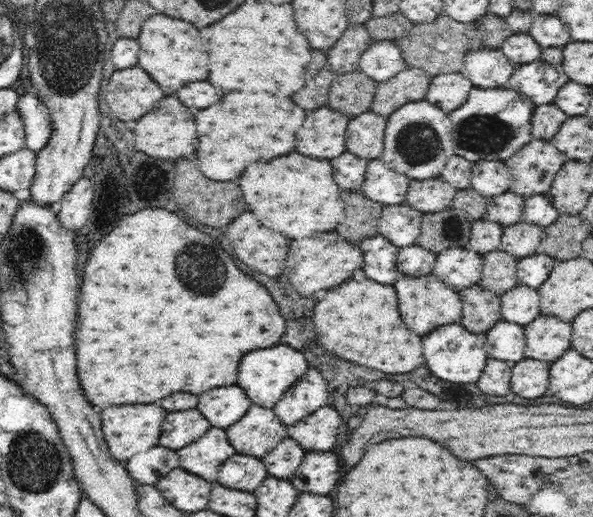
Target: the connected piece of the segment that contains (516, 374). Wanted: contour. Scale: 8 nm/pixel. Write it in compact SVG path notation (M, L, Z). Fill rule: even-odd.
M525 356L520 362L514 363L510 390L523 398L539 398L545 394L549 384L550 366L542 360Z

